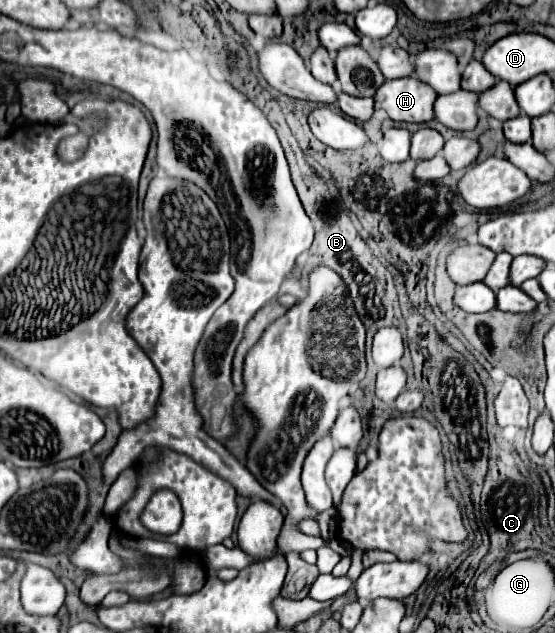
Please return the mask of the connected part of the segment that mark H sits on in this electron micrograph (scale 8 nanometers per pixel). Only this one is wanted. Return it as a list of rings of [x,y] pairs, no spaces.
[[[414,76],[390,80],[378,88],[374,102],[394,122],[430,122],[438,94]]]

